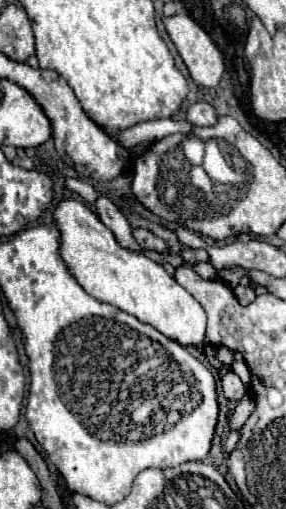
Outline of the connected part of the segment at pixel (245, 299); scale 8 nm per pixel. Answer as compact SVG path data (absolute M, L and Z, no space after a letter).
M237 285L237 287L233 289L233 293L235 293L235 297L239 299L241 305L249 305L249 303L257 297L255 291L253 291L253 287L245 287L245 285Z

